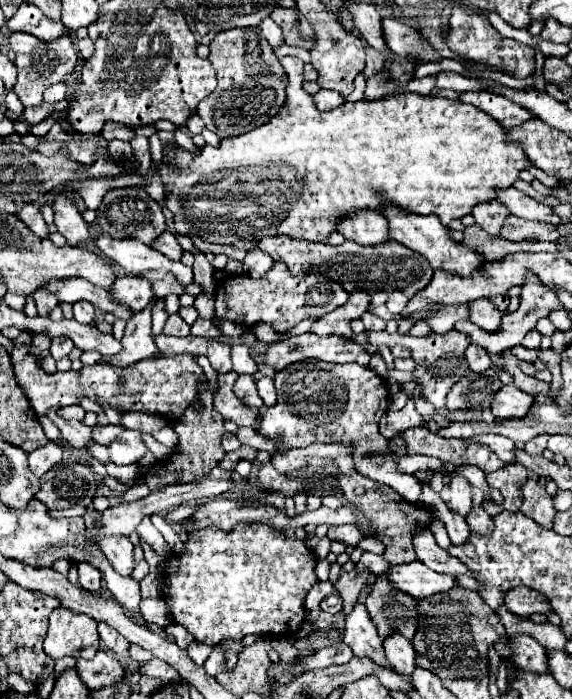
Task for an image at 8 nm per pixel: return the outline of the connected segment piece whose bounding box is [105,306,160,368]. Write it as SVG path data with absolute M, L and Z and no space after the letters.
M151 306L143 312L133 314L133 318L127 322L121 344L123 350L111 358L105 358L105 364L127 368L143 358L160 356L151 336Z

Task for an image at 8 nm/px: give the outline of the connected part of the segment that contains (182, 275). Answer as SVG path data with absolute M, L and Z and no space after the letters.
M97 234L93 238L93 244L101 250L101 254L105 254L109 260L119 264L129 274L141 274L147 270L165 268L173 272L177 280L183 284L191 284L193 280L189 266L169 260L167 256L155 252L151 246L145 246L139 240L117 240L111 238L109 234Z

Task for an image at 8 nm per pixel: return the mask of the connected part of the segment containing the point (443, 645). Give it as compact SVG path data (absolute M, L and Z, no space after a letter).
M455 586L455 590L449 590L447 594L433 594L431 598L419 598L417 600L417 636L413 638L413 646L417 652L417 666L431 670L441 680L447 678L479 678L487 674L487 650L505 636L505 628L497 616L495 610L491 610L477 592Z

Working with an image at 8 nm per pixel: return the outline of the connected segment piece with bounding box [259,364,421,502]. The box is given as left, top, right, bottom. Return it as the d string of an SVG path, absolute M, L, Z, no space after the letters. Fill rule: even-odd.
M297 364L275 374L275 388L277 404L265 410L259 428L261 434L281 438L285 448L301 448L315 442L351 442L355 444L353 464L359 474L393 486L407 502L419 500L419 480L397 470L391 454L387 454L387 440L379 434L379 420L389 408L389 388L371 368L359 364L323 364L323 368ZM371 450L379 452L379 456L367 456ZM379 462L383 464L379 466Z

